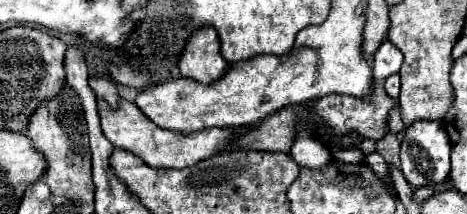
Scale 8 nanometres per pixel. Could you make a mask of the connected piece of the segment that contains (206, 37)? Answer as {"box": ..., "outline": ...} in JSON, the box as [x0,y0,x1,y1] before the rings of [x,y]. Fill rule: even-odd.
{"box":[178,26,228,84],"outline":[[[202,26],[188,38],[178,68],[182,76],[194,78],[200,84],[212,84],[226,72],[228,62],[220,54],[218,34],[212,26]]]}

